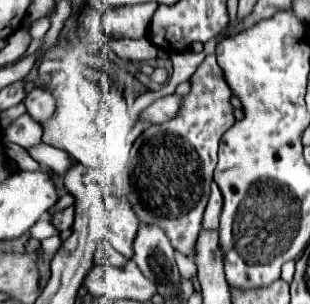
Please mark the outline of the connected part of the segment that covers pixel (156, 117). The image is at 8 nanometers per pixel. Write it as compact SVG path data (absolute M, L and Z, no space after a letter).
M168 95L168 97L162 97L162 99L156 99L152 105L148 105L142 113L140 113L140 119L142 121L148 121L148 123L162 123L162 121L170 121L170 117L174 117L174 113L178 111L178 101L182 97L178 95Z

